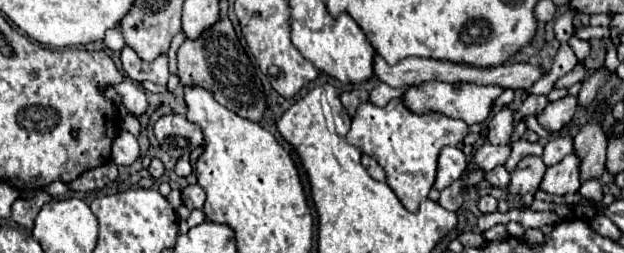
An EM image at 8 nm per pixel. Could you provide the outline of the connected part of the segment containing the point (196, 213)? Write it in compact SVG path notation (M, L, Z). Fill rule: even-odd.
M192 210L190 218L188 218L186 222L182 222L182 224L180 224L180 232L184 234L186 230L190 230L190 228L194 228L194 226L202 224L204 220L206 220L206 216L204 216L204 212L202 212L202 210Z

